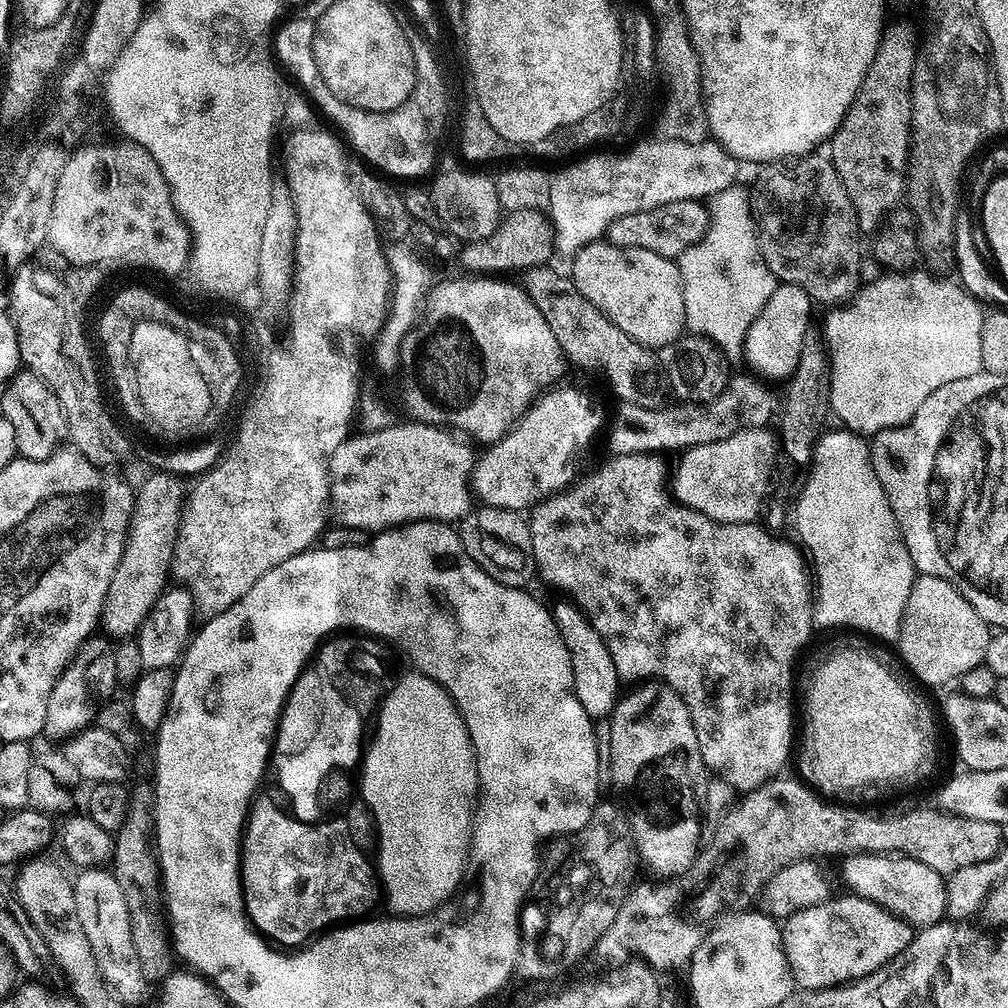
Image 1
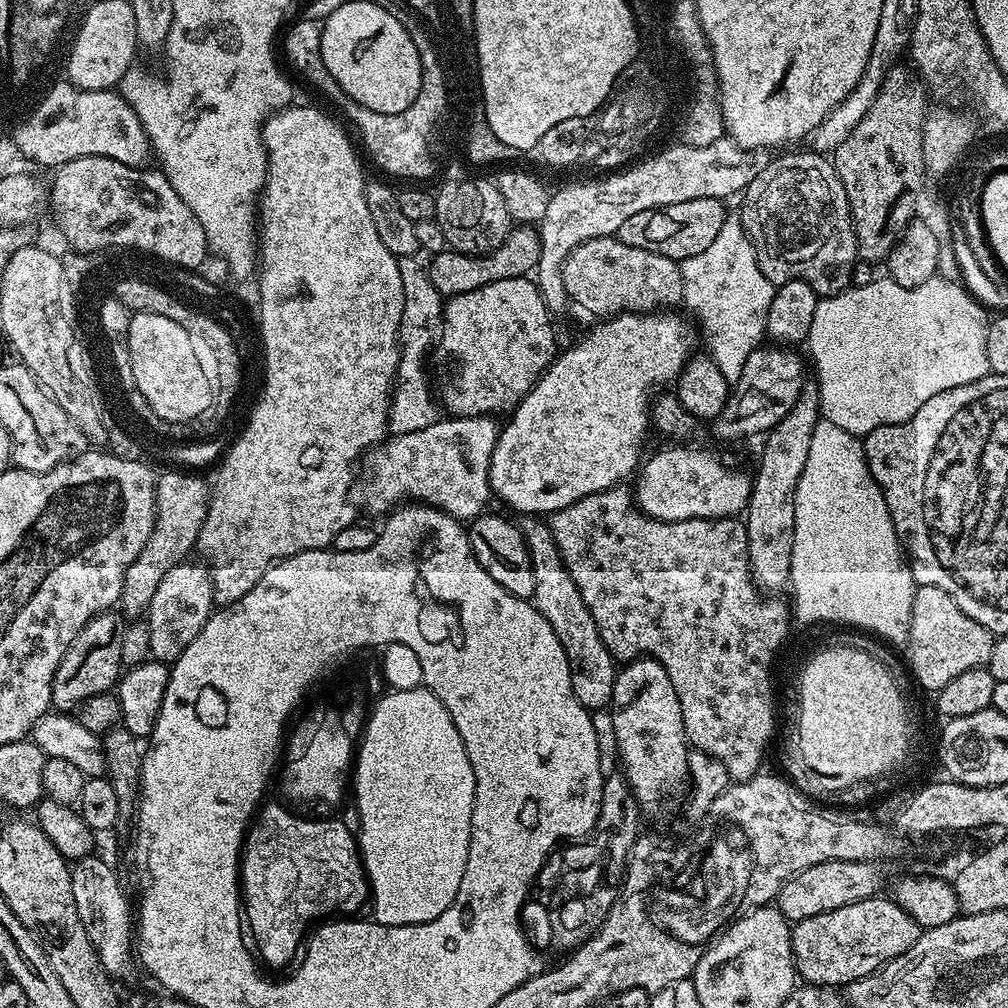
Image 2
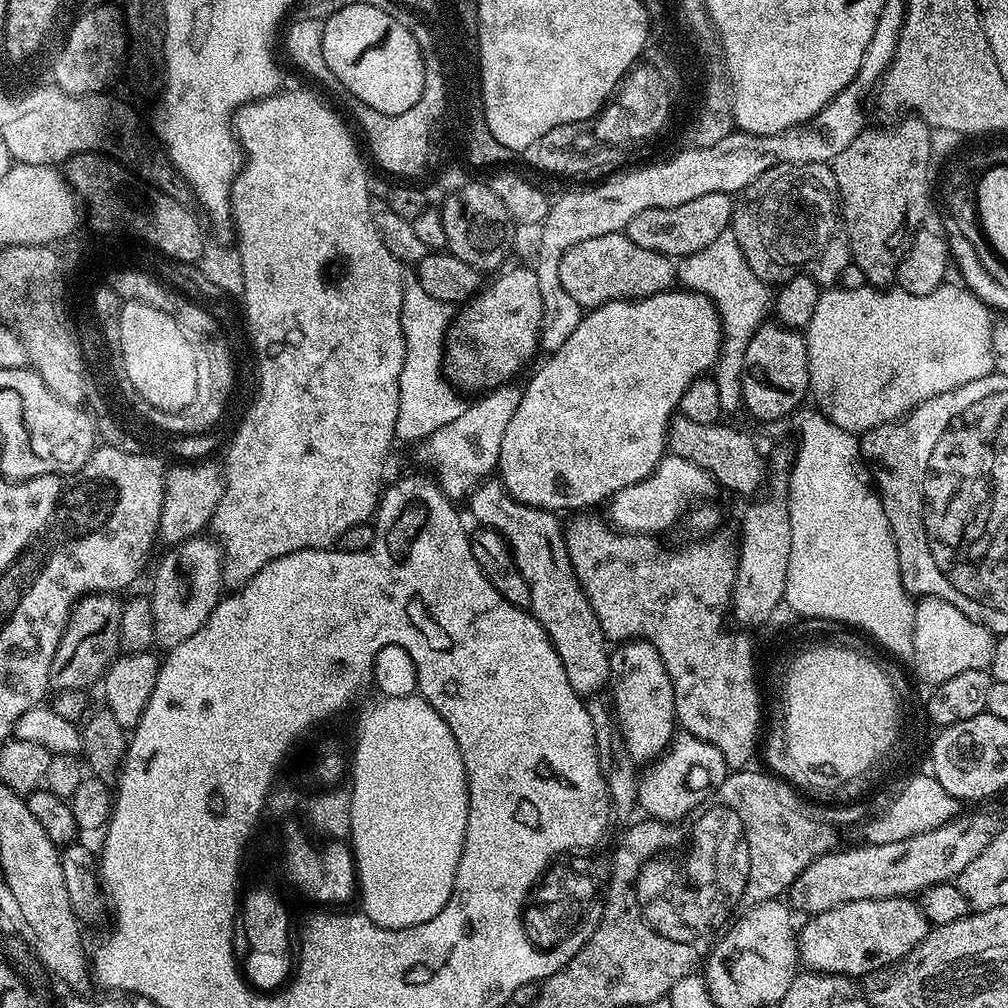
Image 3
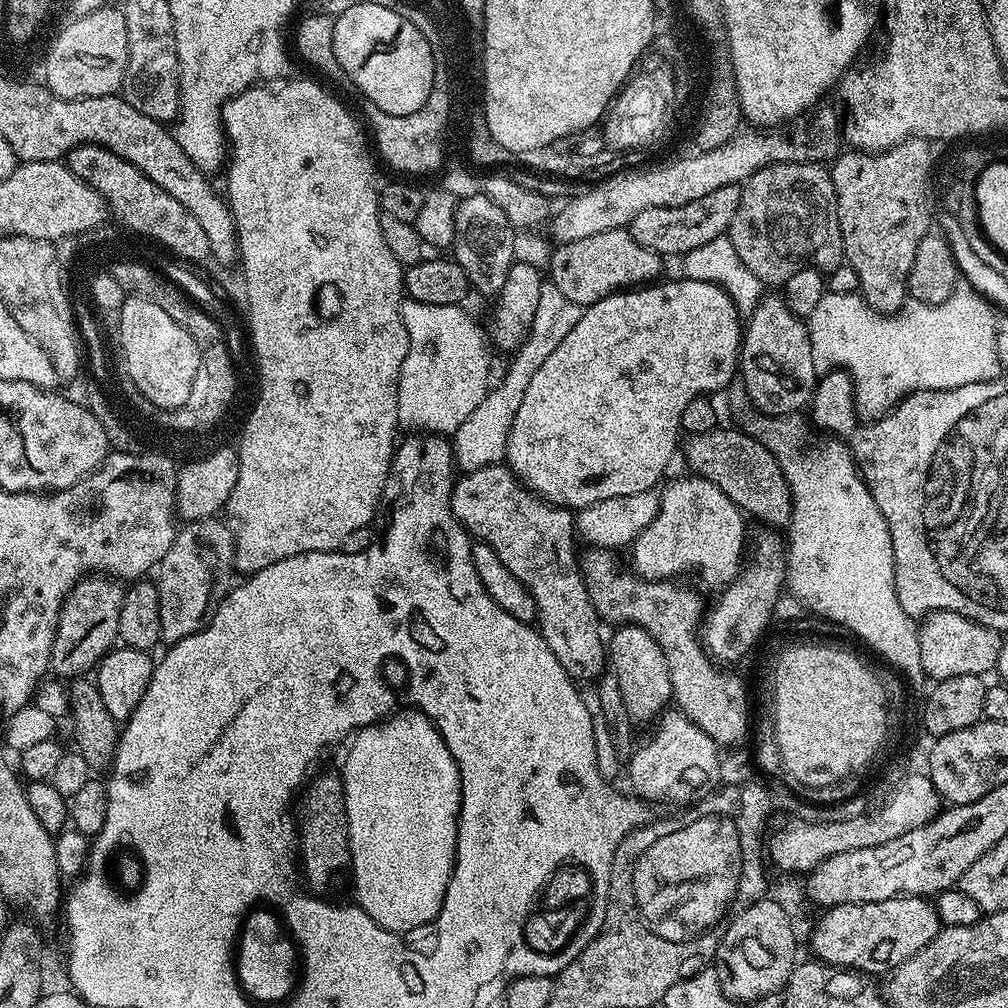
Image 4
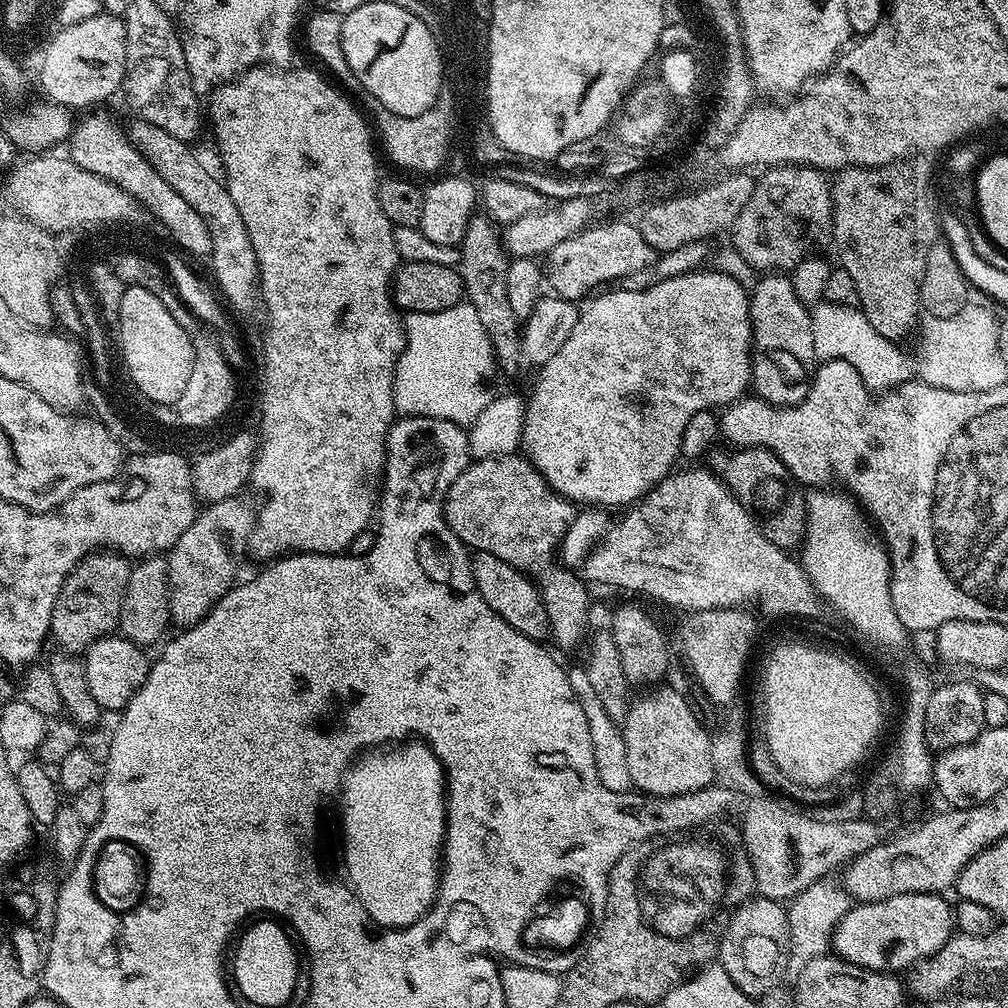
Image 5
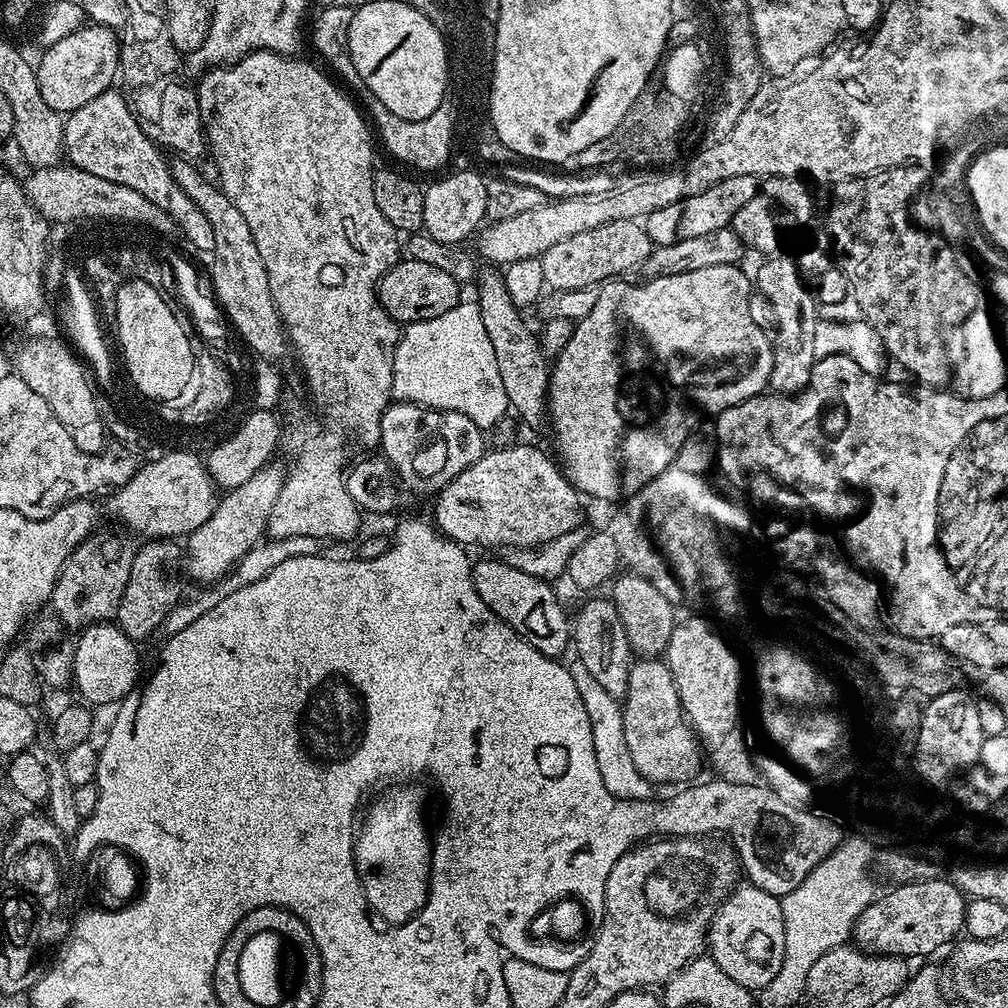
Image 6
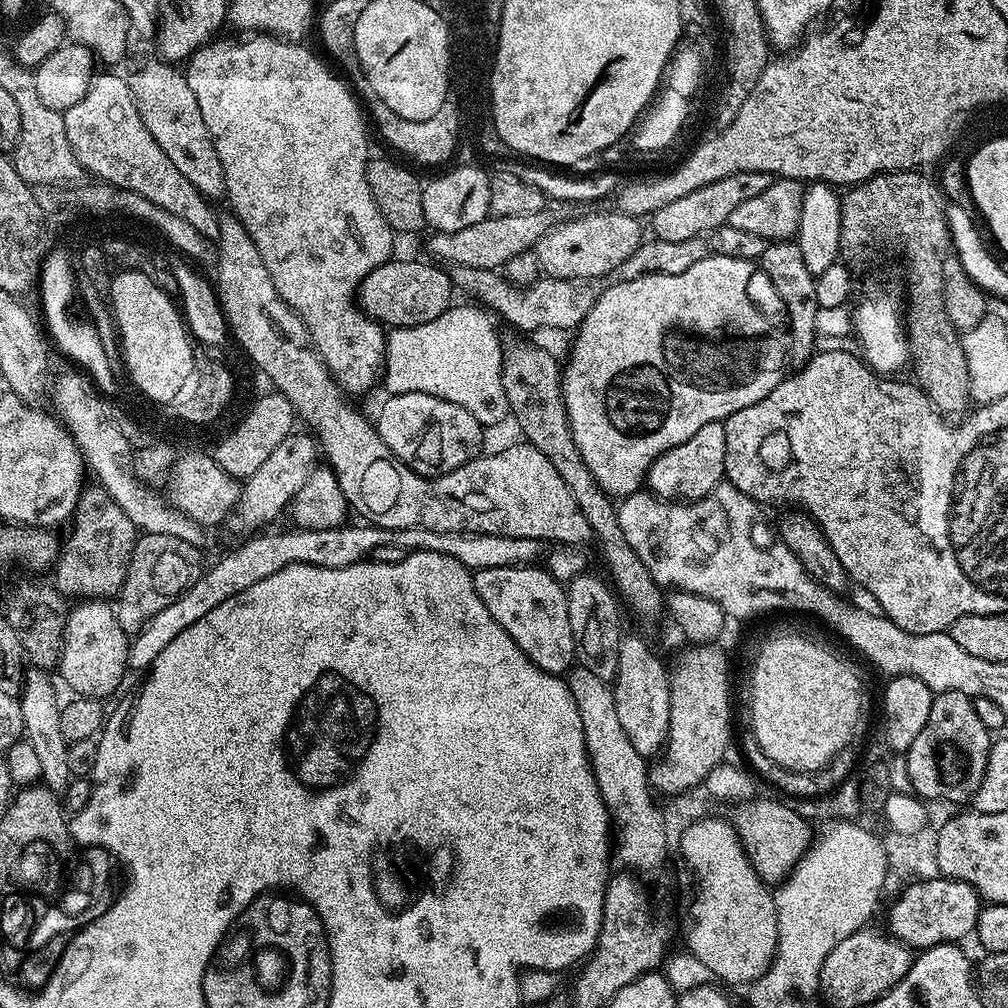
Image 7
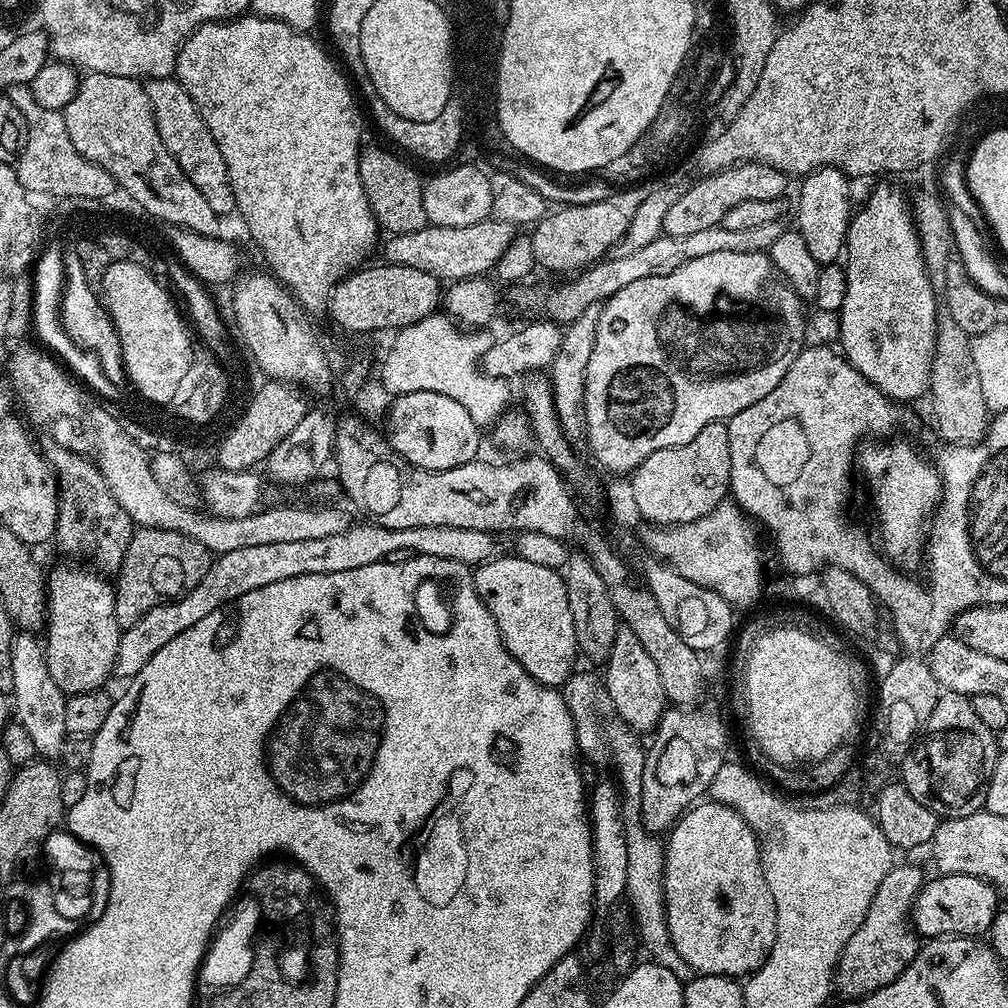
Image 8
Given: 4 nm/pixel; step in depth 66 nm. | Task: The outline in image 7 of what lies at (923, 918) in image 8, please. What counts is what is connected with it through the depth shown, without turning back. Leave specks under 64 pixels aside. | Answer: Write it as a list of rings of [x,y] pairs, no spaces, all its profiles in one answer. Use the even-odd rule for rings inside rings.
[[[919,880],[910,883],[908,889],[897,898],[888,912],[886,928],[891,935],[913,950],[933,948],[939,944],[954,944],[963,941],[963,936],[971,937],[976,931],[976,923],[982,907],[982,898],[966,882],[957,880]]]

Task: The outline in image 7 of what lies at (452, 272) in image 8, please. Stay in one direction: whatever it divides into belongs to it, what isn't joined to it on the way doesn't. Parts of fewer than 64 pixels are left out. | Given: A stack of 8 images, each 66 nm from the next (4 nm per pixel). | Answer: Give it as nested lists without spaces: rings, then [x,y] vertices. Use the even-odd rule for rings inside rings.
[[[551,211],[538,214],[513,214],[511,218],[498,218],[489,215],[482,222],[474,222],[474,226],[466,226],[466,230],[457,232],[437,232],[429,235],[427,255],[433,261],[444,266],[472,266],[478,270],[500,270],[514,258],[514,254],[535,249],[536,243],[554,226]]]

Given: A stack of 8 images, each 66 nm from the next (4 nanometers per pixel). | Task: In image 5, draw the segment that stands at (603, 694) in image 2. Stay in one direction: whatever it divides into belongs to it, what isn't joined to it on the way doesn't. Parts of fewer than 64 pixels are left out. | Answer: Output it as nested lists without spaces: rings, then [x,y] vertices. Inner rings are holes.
[[[523,454],[495,456],[492,460],[469,463],[454,486],[450,486],[448,496],[444,499],[444,517],[459,543],[476,552],[494,554],[502,558],[502,562],[519,568],[525,574],[528,574],[528,564],[532,564],[532,560],[548,560],[548,552],[556,552],[552,549],[552,528],[556,528],[556,524],[570,527],[577,511],[577,505],[566,497],[559,496]]]

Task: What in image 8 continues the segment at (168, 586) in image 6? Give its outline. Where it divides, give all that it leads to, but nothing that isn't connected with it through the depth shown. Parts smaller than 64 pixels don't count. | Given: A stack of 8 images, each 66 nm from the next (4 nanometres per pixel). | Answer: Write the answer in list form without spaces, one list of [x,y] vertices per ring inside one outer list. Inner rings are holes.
[[[137,527],[130,538],[130,546],[126,546],[122,566],[114,576],[114,614],[121,629],[134,626],[134,622],[138,622],[142,614],[154,610],[154,606],[166,604],[169,600],[179,600],[188,589],[198,586],[213,559],[213,553],[202,546],[202,542],[186,538],[186,534],[178,534],[174,530]]]

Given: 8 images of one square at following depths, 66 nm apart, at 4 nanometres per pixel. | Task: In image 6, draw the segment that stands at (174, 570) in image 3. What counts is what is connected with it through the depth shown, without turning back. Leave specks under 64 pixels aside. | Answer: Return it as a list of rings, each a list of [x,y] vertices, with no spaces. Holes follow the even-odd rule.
[[[271,462],[266,470],[258,470],[254,474],[254,478],[242,482],[242,486],[227,489],[217,499],[214,514],[210,514],[210,518],[206,518],[206,522],[202,522],[202,526],[198,526],[198,530],[187,533],[188,548],[186,544],[182,552],[182,568],[186,576],[188,571],[189,578],[197,580],[197,585],[207,586],[224,579],[255,544],[265,539],[270,510],[274,510],[274,502],[278,502],[278,494],[284,485],[286,468],[285,465],[280,464],[283,463]]]

